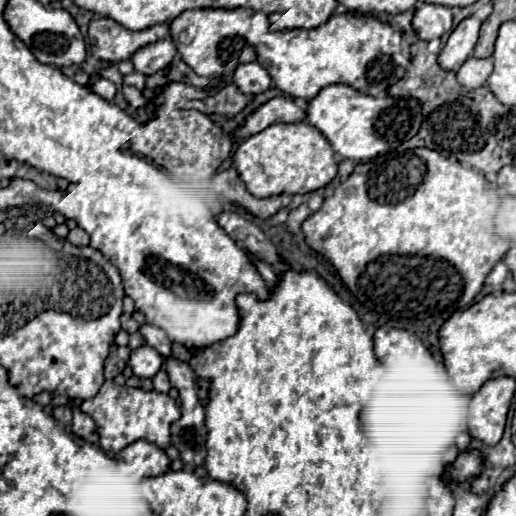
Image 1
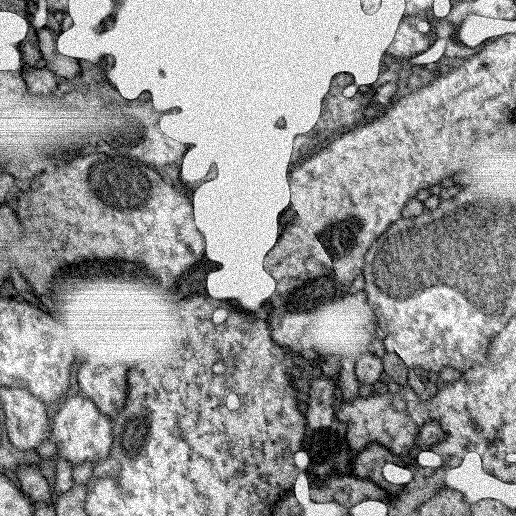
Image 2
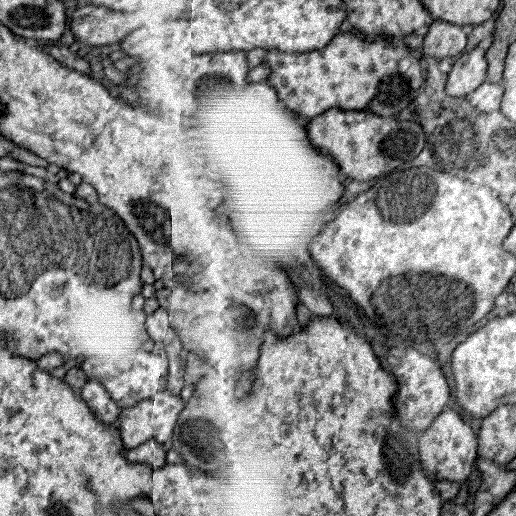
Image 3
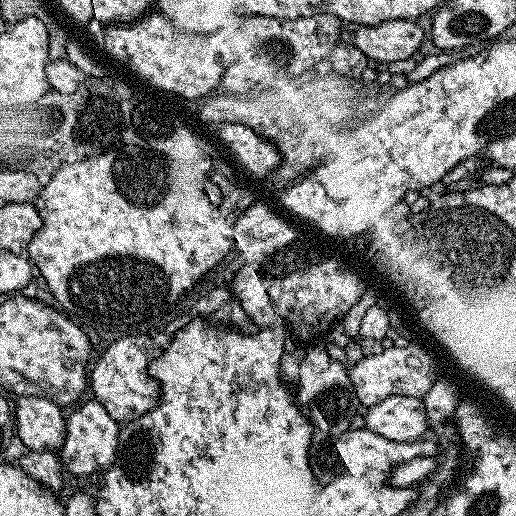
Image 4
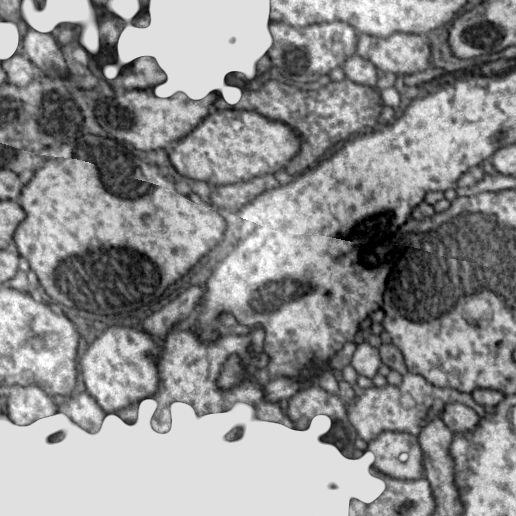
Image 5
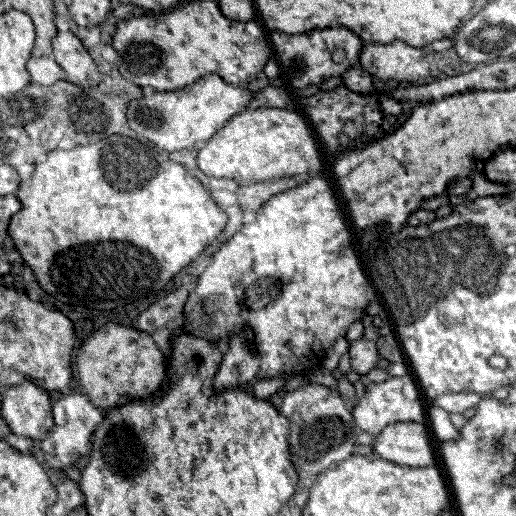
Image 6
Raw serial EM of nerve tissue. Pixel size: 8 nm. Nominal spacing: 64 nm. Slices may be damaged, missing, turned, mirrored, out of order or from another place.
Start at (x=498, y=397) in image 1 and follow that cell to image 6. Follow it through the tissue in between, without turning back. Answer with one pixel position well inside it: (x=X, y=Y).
(x=27, y=409)

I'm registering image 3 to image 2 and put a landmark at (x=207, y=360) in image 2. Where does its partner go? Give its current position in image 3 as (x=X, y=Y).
(x=320, y=373)

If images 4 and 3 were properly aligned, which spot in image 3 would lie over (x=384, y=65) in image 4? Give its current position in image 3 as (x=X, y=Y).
(x=106, y=50)

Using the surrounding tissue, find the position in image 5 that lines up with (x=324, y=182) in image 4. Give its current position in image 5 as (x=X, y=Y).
(x=331, y=170)

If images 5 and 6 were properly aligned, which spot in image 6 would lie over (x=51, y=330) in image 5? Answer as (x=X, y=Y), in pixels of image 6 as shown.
(x=43, y=324)

